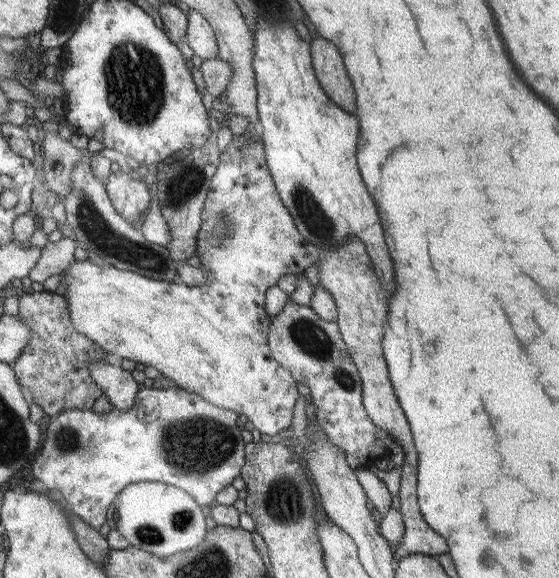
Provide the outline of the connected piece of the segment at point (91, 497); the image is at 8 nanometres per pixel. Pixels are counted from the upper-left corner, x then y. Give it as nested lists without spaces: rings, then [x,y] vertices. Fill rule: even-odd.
[[[147,383],[146,386],[136,394],[132,408],[126,412],[112,409],[110,412],[105,412],[104,414],[96,414],[91,410],[82,411],[72,409],[51,418],[50,423],[46,426],[46,437],[42,442],[40,454],[38,454],[38,457],[34,458],[30,465],[32,471],[31,475],[41,488],[45,488],[58,496],[62,500],[63,505],[68,507],[70,512],[74,513],[78,518],[82,519],[95,530],[97,530],[102,522],[104,522],[106,510],[112,506],[112,502],[114,503],[116,501],[117,494],[124,490],[129,484],[134,484],[135,482],[169,484],[176,488],[180,488],[180,490],[186,491],[199,507],[208,506],[223,488],[230,486],[232,480],[240,474],[240,469],[245,463],[245,442],[242,437],[242,431],[236,428],[236,420],[238,420],[237,414],[228,410],[220,410],[220,408],[216,406],[210,406],[208,402],[204,402],[204,399],[201,396],[186,392],[182,389],[175,390],[172,388],[162,388],[156,390],[150,387]]]

